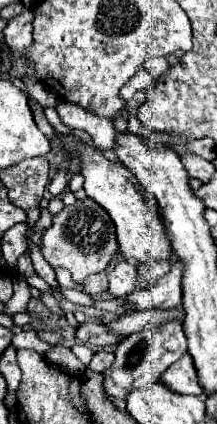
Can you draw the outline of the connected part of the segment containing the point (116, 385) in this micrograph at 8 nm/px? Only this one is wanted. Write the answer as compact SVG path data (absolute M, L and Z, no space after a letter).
M167 322L161 330L145 330L127 336L115 350L115 362L103 372L103 390L113 398L127 398L135 388L143 390L161 380L161 374L187 352L187 340L181 322Z

